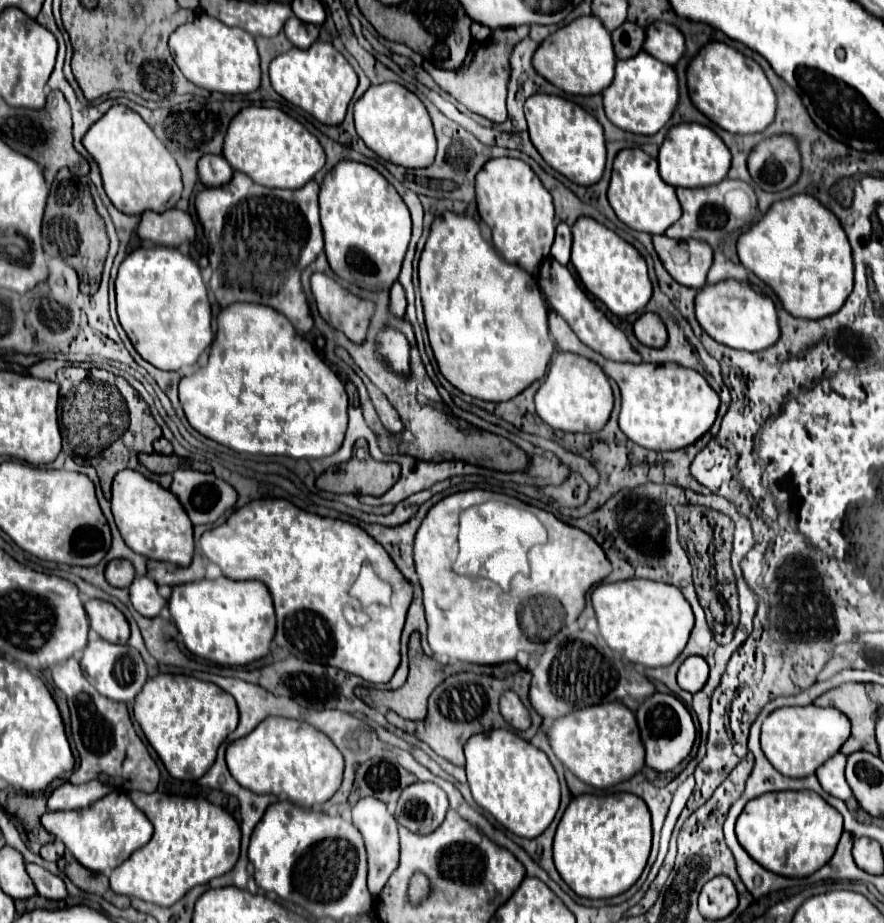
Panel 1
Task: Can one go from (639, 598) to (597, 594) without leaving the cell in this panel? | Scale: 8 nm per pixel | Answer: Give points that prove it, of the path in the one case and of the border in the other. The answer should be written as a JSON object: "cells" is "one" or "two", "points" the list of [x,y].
{"cells":"one","points":[[635,603]]}

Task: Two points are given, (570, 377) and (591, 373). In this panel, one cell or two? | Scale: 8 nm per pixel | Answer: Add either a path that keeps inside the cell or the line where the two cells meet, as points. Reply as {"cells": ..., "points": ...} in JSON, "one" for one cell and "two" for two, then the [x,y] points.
{"cells":"one","points":[[581,378]]}

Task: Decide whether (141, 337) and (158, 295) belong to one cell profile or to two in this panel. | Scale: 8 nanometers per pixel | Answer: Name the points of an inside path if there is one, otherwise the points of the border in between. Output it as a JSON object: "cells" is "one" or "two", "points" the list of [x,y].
{"cells":"one","points":[[151,316]]}

